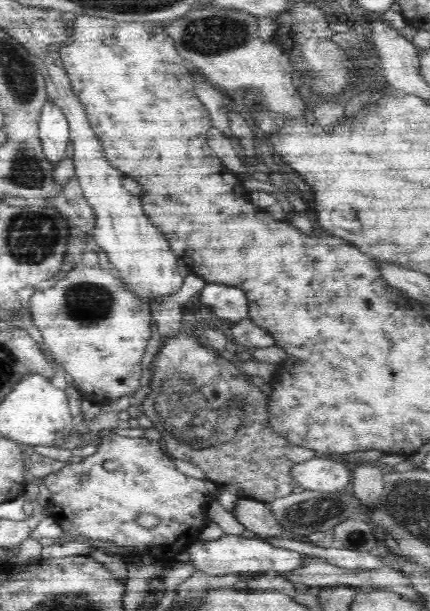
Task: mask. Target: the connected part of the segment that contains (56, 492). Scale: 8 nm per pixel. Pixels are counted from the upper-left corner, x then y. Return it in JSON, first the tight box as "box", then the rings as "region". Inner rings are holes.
{"box":[44,432,213,557],"region":[[[108,432],[97,451],[92,456],[82,459],[77,463],[66,464],[44,477],[45,486],[51,492],[51,499],[46,503],[49,515],[57,521],[57,525],[63,527],[69,537],[89,537],[89,539],[101,539],[111,541],[125,549],[135,549],[129,553],[147,557],[161,557],[161,555],[178,555],[186,551],[193,542],[199,540],[198,535],[211,522],[207,515],[208,504],[213,500],[205,486],[205,480],[187,476],[174,465],[174,459],[169,459],[161,450],[158,442],[149,439],[120,437]],[[115,460],[119,462],[119,468],[108,471],[103,467],[105,461]],[[79,475],[88,475],[87,481],[79,481]],[[143,513],[152,513],[159,518],[159,524],[153,528],[144,528],[137,524],[137,517]]]}

